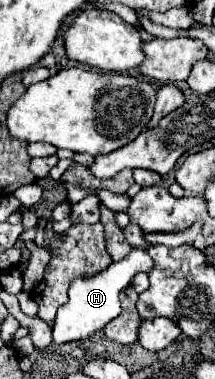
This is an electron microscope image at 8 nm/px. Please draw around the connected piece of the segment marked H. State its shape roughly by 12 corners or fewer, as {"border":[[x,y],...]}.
{"border":[[133,249],[93,277],[75,277],[53,343],[87,339],[121,313],[119,291],[151,269]]}

